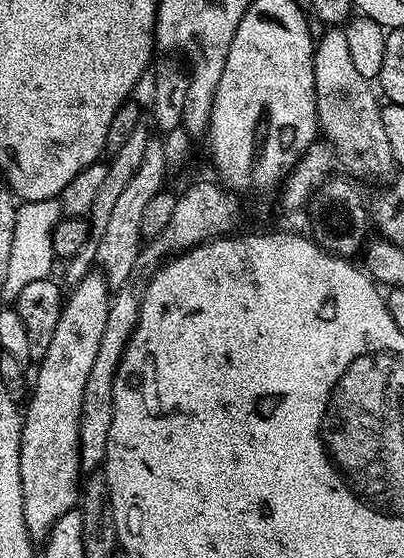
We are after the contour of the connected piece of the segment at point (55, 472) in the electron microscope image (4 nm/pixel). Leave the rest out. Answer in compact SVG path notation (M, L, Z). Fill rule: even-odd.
M89 272L82 281L75 283L75 285L73 285L71 289L72 294L70 290L70 293L64 299L64 307L62 308L62 312L58 316L58 328L54 328L54 340L50 340L50 348L46 348L46 356L42 359L39 359L38 366L40 366L40 371L37 372L36 378L34 374L34 381L31 383L30 386L30 397L27 399L26 409L23 411L22 414L22 425L20 428L20 475L22 476L22 512L24 513L24 519L26 520L28 537L33 540L43 540L47 538L48 533L50 533L51 530L54 528L54 520L58 520L58 516L62 516L62 512L73 509L73 507L77 505L78 487L81 485L82 482L82 471L80 469L80 413L82 412L82 392L86 392L86 380L90 377L90 368L94 368L94 356L98 356L98 344L102 340L102 332L106 332L106 316L108 315L108 307L110 305L110 287L108 285L108 280L104 277L103 273Z

